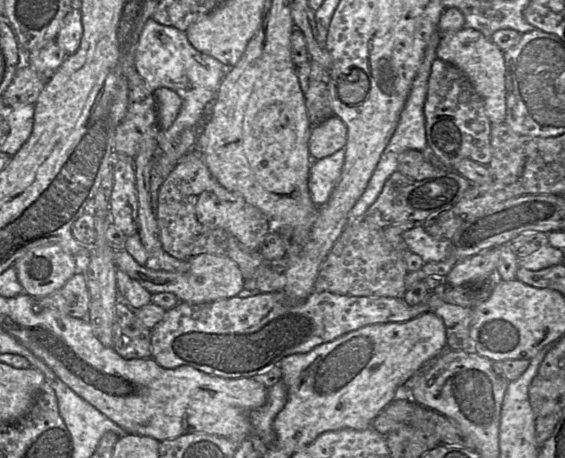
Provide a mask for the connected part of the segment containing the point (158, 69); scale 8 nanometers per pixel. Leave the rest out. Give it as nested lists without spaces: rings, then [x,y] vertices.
[[[148,19],[141,32],[134,56],[135,67],[147,87],[154,92],[157,88],[166,87],[176,92],[182,99],[180,111],[172,125],[165,131],[170,143],[176,143],[181,133],[188,128],[196,128],[202,124],[206,110],[214,101],[217,89],[228,72],[228,66],[220,61],[196,50],[188,41],[186,32],[172,26],[162,25]]]

